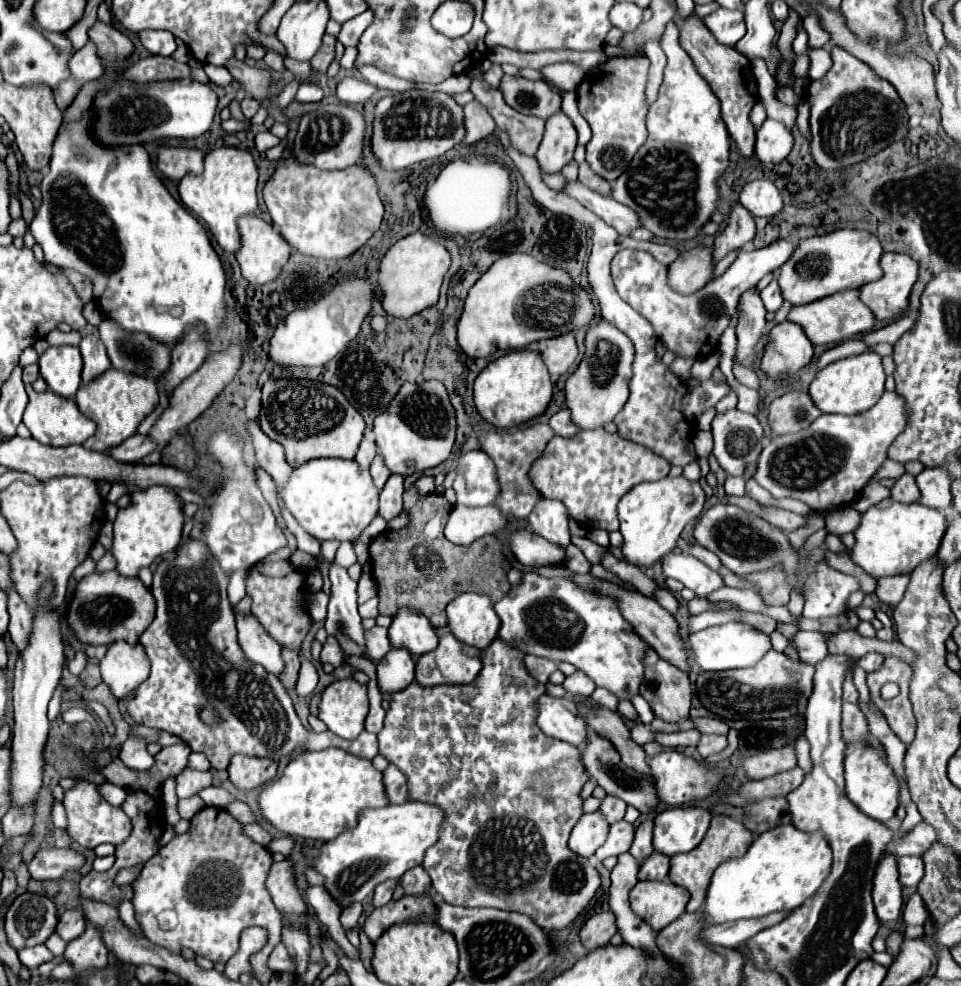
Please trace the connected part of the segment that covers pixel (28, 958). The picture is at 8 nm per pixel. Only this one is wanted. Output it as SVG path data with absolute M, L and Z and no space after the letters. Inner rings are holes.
M39 944L39 946L33 946L33 948L19 950L19 960L21 960L23 966L33 970L33 968L39 968L43 962L53 960L53 954L47 950L45 944Z

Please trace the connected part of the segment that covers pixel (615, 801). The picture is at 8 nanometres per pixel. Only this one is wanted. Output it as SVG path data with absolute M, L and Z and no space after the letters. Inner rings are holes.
M607 794L607 796L601 800L599 812L605 816L607 824L613 824L613 822L623 820L625 808L627 808L627 804L625 804L621 798L617 798L617 796L613 796L613 794Z

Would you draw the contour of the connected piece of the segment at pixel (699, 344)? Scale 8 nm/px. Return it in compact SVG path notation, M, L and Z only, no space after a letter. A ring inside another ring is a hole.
M781 238L765 248L741 250L723 276L711 280L693 296L677 296L667 284L667 268L643 250L617 252L611 262L611 276L619 296L653 324L657 336L667 344L669 350L677 352L677 356L705 358L717 350L719 336L729 326L729 318L733 316L741 294L757 286L763 276L779 270L793 256L795 248L795 242Z

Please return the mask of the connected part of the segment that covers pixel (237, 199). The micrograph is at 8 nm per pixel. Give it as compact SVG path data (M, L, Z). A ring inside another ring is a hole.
M219 148L205 156L205 170L201 176L185 176L179 182L179 198L187 210L207 224L217 244L227 254L241 250L241 234L237 220L243 214L253 214L257 208L257 166L253 156L239 148Z

